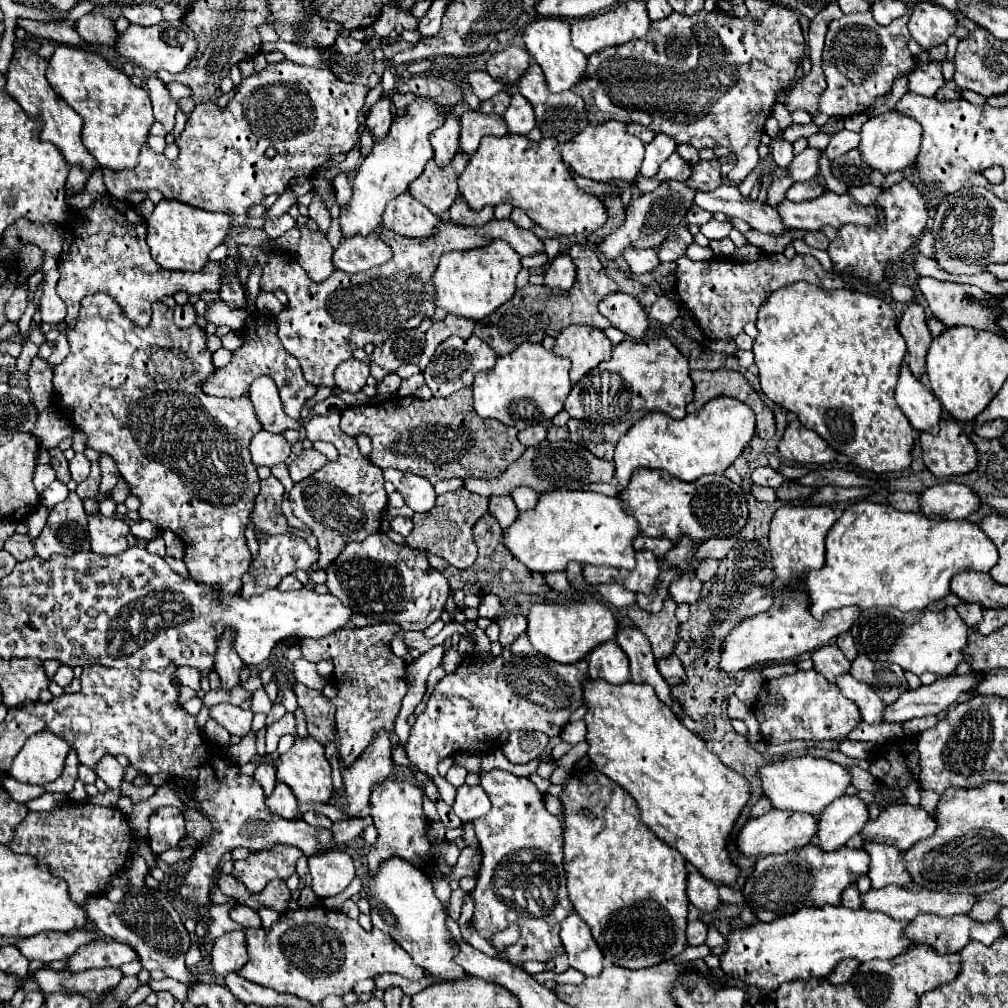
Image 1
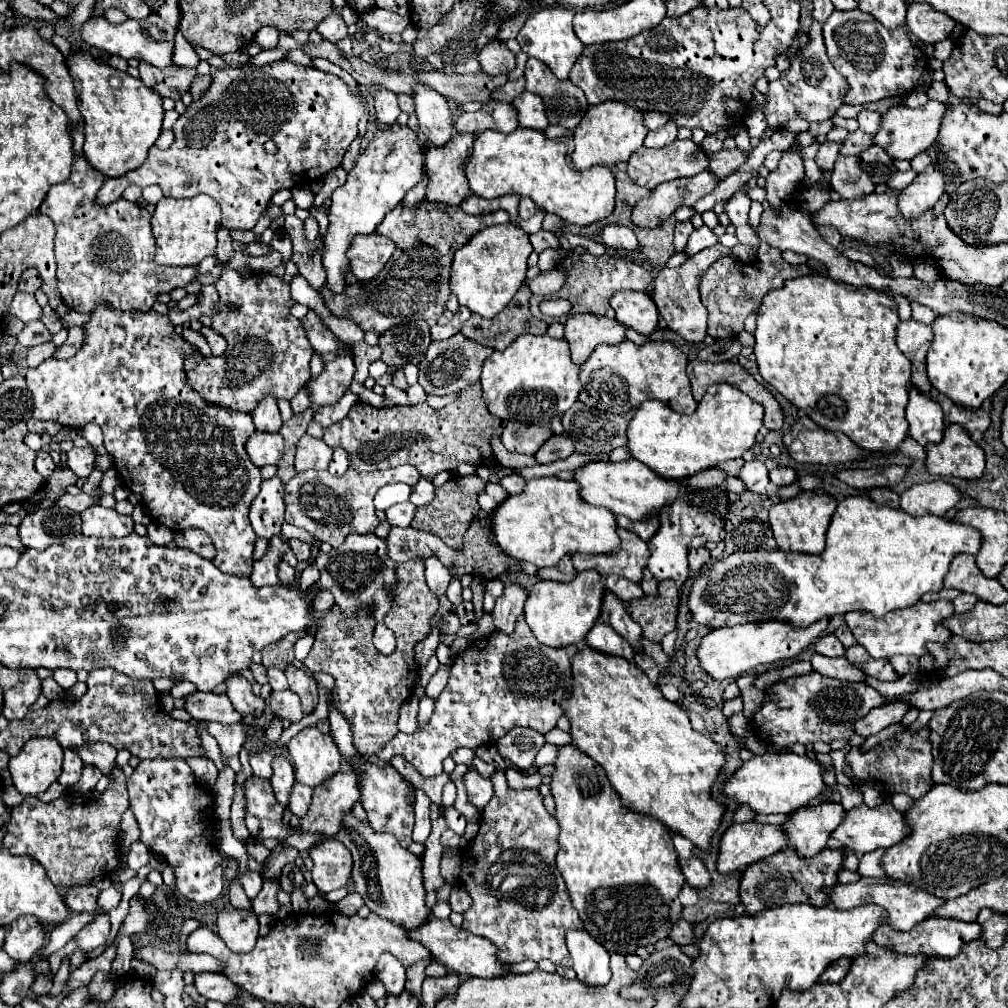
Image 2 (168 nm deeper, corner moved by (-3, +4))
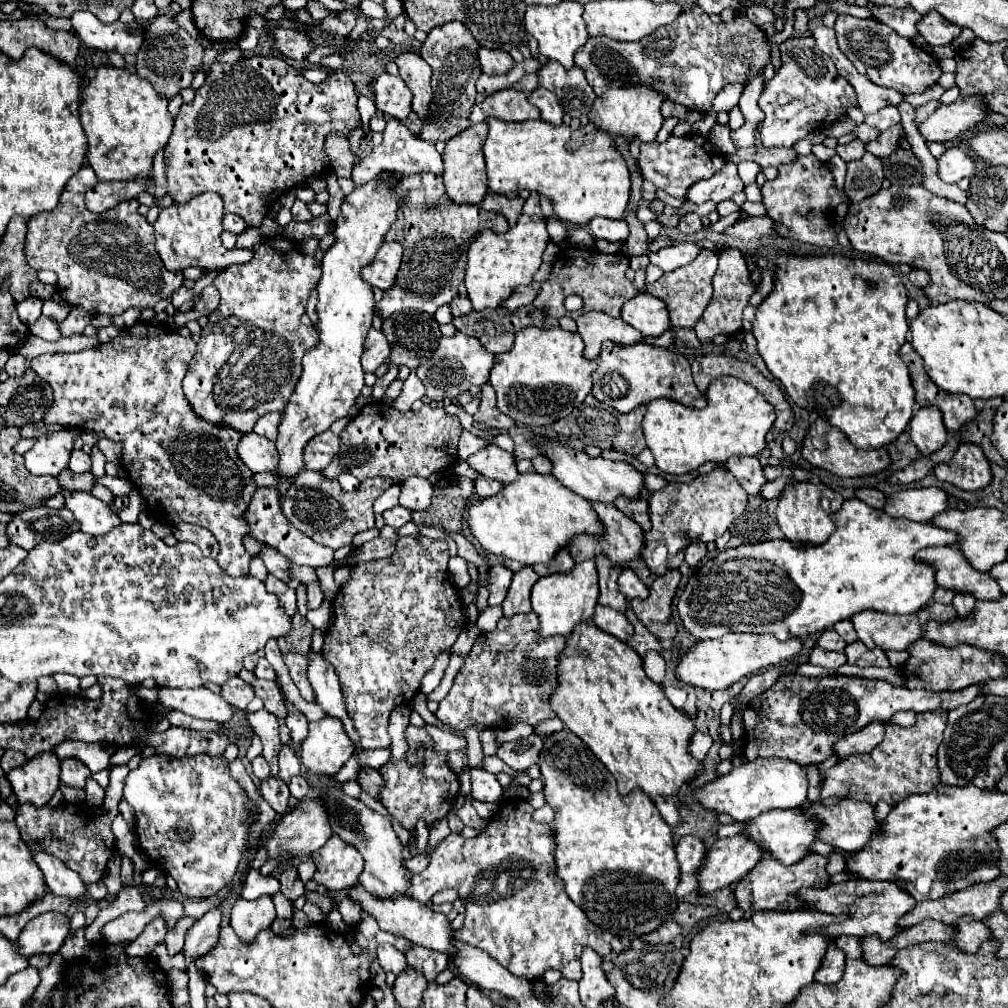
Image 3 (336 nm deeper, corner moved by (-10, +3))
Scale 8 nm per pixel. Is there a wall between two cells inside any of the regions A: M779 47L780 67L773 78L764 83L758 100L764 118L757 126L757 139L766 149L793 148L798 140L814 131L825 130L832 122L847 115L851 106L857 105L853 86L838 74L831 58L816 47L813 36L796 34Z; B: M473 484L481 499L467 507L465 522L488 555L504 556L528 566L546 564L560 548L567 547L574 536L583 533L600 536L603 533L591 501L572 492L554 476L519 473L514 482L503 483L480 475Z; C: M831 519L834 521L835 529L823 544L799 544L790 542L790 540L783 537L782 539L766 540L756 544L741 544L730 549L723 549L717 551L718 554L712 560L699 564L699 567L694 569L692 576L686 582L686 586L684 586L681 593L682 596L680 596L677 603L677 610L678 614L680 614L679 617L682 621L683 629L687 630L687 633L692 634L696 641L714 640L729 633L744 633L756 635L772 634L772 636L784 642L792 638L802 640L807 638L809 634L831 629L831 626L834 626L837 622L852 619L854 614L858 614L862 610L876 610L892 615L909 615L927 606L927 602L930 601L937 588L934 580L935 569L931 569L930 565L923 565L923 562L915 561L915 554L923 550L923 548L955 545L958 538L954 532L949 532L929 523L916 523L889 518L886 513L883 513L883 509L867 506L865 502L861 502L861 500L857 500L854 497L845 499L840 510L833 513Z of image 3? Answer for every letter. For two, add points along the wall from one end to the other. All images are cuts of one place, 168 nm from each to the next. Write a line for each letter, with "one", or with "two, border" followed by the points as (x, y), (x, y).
A: one
B: two, border (503, 483), (496, 492), (481, 498)
C: one

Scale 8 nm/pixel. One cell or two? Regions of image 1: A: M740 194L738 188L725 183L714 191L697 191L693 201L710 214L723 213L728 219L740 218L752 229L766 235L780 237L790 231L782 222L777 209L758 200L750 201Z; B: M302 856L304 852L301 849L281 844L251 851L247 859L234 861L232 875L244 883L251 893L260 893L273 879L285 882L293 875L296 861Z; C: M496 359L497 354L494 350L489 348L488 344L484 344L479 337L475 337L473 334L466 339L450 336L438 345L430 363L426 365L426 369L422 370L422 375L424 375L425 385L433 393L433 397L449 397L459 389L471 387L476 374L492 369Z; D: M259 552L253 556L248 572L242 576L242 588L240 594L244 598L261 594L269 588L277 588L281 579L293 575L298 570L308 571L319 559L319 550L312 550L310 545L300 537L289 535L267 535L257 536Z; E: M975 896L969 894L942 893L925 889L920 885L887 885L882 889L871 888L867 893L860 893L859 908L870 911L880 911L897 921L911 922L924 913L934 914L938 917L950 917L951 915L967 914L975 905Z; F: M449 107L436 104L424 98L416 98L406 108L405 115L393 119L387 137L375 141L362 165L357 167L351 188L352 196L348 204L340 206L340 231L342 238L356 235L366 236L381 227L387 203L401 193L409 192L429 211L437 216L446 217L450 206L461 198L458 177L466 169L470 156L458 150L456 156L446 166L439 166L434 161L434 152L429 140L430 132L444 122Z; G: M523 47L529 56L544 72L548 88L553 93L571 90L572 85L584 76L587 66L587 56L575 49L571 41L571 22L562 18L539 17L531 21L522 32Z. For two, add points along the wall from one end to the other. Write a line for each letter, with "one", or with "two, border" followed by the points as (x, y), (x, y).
A: one
B: one
C: one
D: one
E: one
F: two, border (433, 158), (425, 164), (422, 172), (409, 185), (409, 191)
G: one

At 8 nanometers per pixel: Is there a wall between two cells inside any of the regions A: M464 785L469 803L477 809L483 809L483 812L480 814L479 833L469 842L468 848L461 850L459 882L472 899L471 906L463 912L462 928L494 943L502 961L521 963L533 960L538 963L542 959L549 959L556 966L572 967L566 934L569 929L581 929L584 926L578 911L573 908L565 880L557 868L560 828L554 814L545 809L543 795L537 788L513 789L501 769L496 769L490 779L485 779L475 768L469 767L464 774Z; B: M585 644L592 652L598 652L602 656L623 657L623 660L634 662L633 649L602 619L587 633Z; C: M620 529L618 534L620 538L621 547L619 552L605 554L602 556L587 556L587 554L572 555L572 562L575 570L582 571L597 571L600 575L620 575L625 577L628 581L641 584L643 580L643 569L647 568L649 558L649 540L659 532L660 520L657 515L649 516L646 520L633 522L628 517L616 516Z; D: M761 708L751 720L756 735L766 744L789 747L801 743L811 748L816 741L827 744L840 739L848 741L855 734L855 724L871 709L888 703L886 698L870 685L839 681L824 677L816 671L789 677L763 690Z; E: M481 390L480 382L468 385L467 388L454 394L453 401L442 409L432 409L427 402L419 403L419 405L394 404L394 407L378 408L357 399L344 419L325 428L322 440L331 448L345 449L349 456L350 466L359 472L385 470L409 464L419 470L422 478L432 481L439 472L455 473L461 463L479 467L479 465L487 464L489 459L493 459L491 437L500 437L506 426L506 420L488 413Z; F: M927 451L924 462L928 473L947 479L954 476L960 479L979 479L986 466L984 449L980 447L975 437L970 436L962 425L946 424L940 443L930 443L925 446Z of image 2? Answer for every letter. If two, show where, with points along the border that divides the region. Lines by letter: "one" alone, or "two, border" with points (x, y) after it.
A: two, border (490, 779), (493, 791), (483, 808)
B: one
C: two, border (620, 528), (631, 530), (647, 542)
D: one
E: one
F: one

